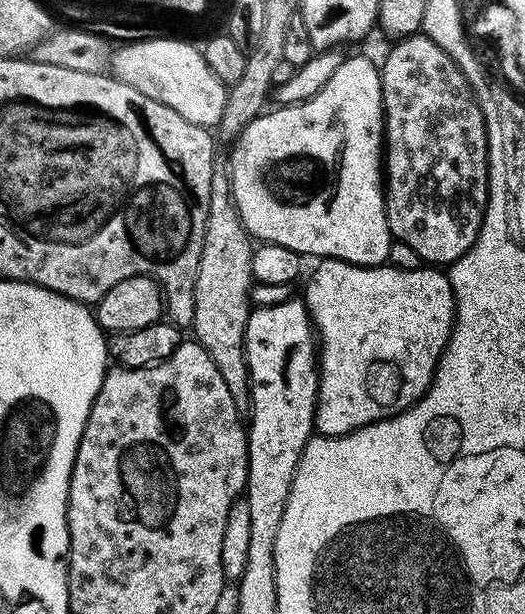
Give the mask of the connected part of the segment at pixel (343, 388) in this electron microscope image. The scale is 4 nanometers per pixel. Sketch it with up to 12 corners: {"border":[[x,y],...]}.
{"border":[[322,259],[304,300],[321,432],[430,388],[454,328],[438,267]]}

